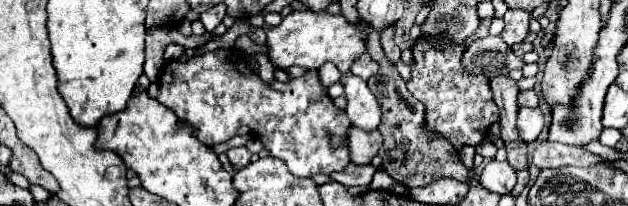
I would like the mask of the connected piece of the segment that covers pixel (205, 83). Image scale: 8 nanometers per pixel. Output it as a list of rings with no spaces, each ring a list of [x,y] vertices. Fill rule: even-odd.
[[[218,49],[212,53],[202,53],[198,57],[192,57],[190,61],[168,61],[158,79],[160,87],[158,101],[168,109],[172,109],[180,121],[194,125],[198,129],[196,137],[208,147],[232,139],[242,125],[248,125],[254,131],[254,135],[262,141],[262,145],[270,151],[270,155],[282,159],[288,165],[290,173],[296,177],[312,177],[318,173],[330,175],[334,171],[342,171],[350,163],[348,155],[350,121],[346,113],[334,105],[332,97],[320,85],[318,73],[308,71],[304,77],[298,77],[286,85],[280,81],[266,85],[262,83],[258,73],[254,73],[246,65],[246,61],[240,59],[238,55],[240,53],[236,49]],[[334,137],[338,139],[338,147],[332,147]]]

